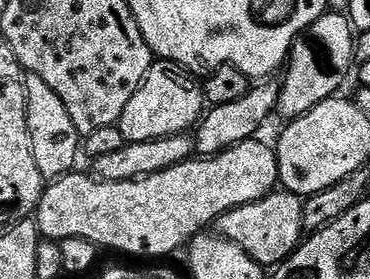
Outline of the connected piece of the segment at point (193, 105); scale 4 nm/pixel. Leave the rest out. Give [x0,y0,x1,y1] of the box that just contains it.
[117,62,204,143]

